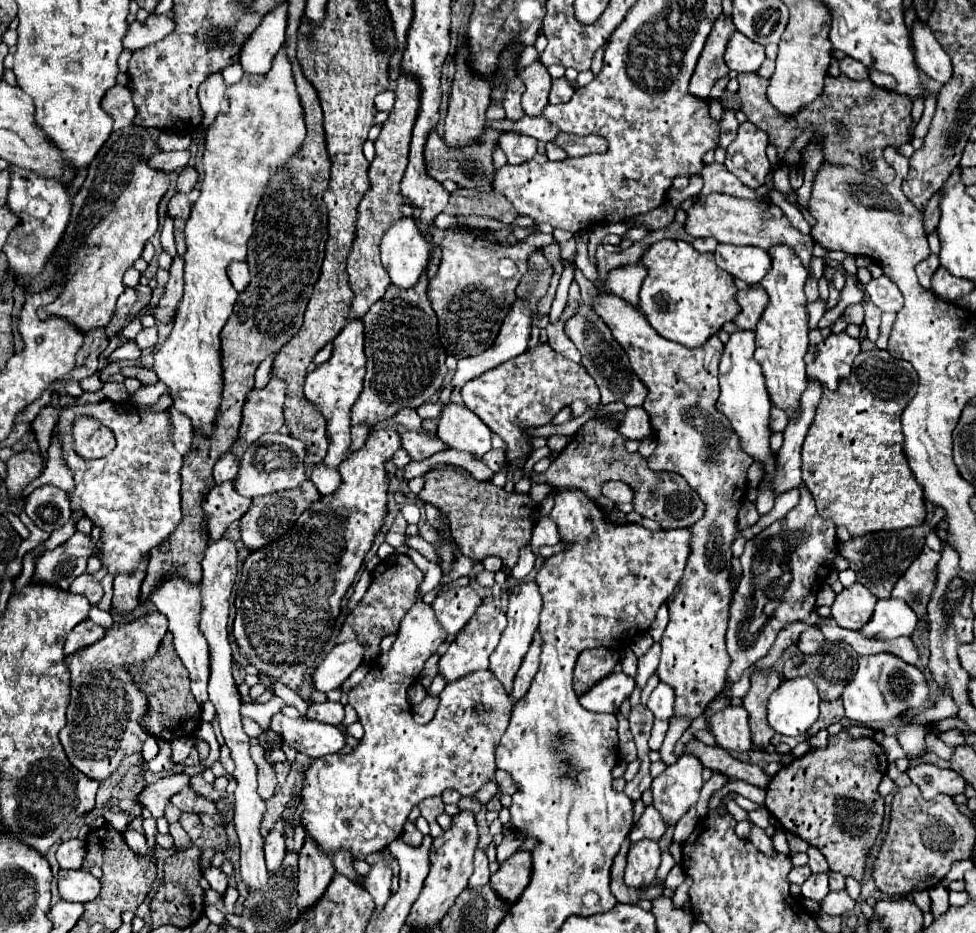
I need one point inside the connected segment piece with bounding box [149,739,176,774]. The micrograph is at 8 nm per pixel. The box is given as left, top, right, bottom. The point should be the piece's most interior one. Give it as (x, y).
(162, 761)

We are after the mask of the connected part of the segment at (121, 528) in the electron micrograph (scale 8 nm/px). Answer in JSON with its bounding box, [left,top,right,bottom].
[56,400,182,572]

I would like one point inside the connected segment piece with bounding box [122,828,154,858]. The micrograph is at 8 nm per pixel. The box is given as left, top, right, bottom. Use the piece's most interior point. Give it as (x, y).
(135, 840)

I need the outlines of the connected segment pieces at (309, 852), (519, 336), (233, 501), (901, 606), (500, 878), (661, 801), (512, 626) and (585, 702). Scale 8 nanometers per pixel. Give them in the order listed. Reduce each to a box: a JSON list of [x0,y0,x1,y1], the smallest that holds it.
[[298,836,334,910],[452,300,532,388],[202,480,250,542],[860,598,918,638],[490,850,532,898],[652,754,702,824],[488,582,542,694],[578,672,636,714]]

